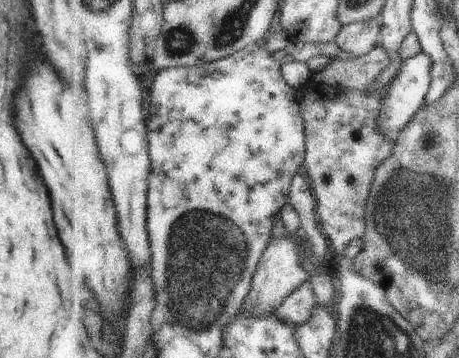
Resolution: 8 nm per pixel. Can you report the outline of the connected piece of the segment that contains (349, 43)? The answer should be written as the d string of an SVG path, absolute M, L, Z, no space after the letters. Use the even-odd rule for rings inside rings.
M380 19L358 21L345 25L335 40L340 50L353 56L363 57L378 48L382 39L383 26Z

